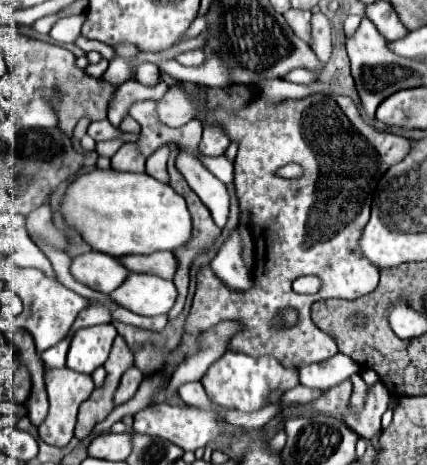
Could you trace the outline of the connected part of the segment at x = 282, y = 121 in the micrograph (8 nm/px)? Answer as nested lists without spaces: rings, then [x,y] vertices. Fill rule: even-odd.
[[[257,91],[257,93],[253,93],[253,99],[251,99],[251,103],[249,103],[247,107],[243,107],[243,109],[239,109],[239,111],[231,111],[231,113],[229,113],[229,111],[223,111],[223,109],[213,109],[213,111],[209,111],[207,107],[199,105],[197,119],[199,119],[201,123],[207,123],[207,125],[217,123],[217,125],[225,131],[225,135],[227,135],[233,143],[239,145],[237,159],[235,159],[235,179],[233,179],[233,185],[235,185],[235,195],[237,195],[237,199],[239,199],[239,211],[245,213],[245,209],[247,209],[247,213],[249,213],[249,223],[251,223],[251,229],[253,229],[253,243],[255,243],[255,267],[253,267],[253,275],[255,275],[255,277],[253,277],[253,287],[251,287],[251,289],[247,289],[247,291],[231,291],[231,289],[213,273],[213,269],[211,269],[209,265],[203,265],[203,267],[199,269],[199,273],[197,273],[197,291],[195,291],[193,305],[191,305],[191,311],[189,311],[187,321],[185,321],[185,335],[183,335],[179,347],[169,353],[167,363],[175,369],[175,367],[181,365],[187,357],[195,355],[197,349],[199,349],[199,335],[201,335],[203,331],[215,327],[215,325],[221,323],[221,321],[237,321],[237,323],[241,323],[241,329],[239,329],[239,331],[229,339],[229,343],[227,343],[227,351],[247,353],[247,355],[251,355],[251,357],[271,355],[271,357],[275,357],[283,367],[293,367],[293,369],[301,369],[303,365],[329,359],[329,357],[335,355],[339,349],[337,349],[337,343],[335,343],[327,333],[323,333],[321,329],[317,329],[317,327],[313,325],[313,321],[311,321],[311,305],[313,305],[315,301],[319,301],[319,299],[331,299],[331,297],[335,297],[335,299],[357,299],[357,297],[363,297],[363,295],[375,291],[377,281],[379,281],[379,273],[377,273],[377,267],[375,267],[375,265],[371,265],[367,259],[363,259],[363,253],[361,253],[361,249],[359,249],[359,239],[361,239],[363,227],[365,227],[367,221],[369,221],[371,197],[373,197],[373,193],[375,193],[377,181],[383,177],[383,173],[387,171],[387,167],[391,167],[393,163],[399,163],[399,161],[407,155],[407,151],[409,151],[409,147],[411,147],[411,141],[405,139],[405,137],[393,135],[393,133],[389,133],[389,131],[379,131],[379,129],[375,129],[373,125],[365,123],[363,117],[359,115],[357,105],[355,105],[349,97],[325,95],[325,93],[315,93],[315,95],[309,95],[309,97],[303,97],[303,99],[283,99],[283,101],[279,101],[279,103],[271,103],[271,101],[267,101],[267,99]],[[287,163],[299,163],[299,165],[305,169],[303,177],[301,177],[301,179],[283,179],[283,177],[279,177],[279,175],[277,175],[279,165],[287,165]],[[301,275],[317,275],[317,277],[321,277],[321,281],[323,281],[321,291],[319,291],[317,295],[297,295],[297,293],[291,289],[291,281],[297,279],[297,277],[301,277]],[[285,307],[293,307],[293,309],[299,311],[299,321],[297,321],[297,325],[291,327],[291,329],[275,327],[275,325],[273,325],[273,315],[275,315],[279,309],[285,309]]]

